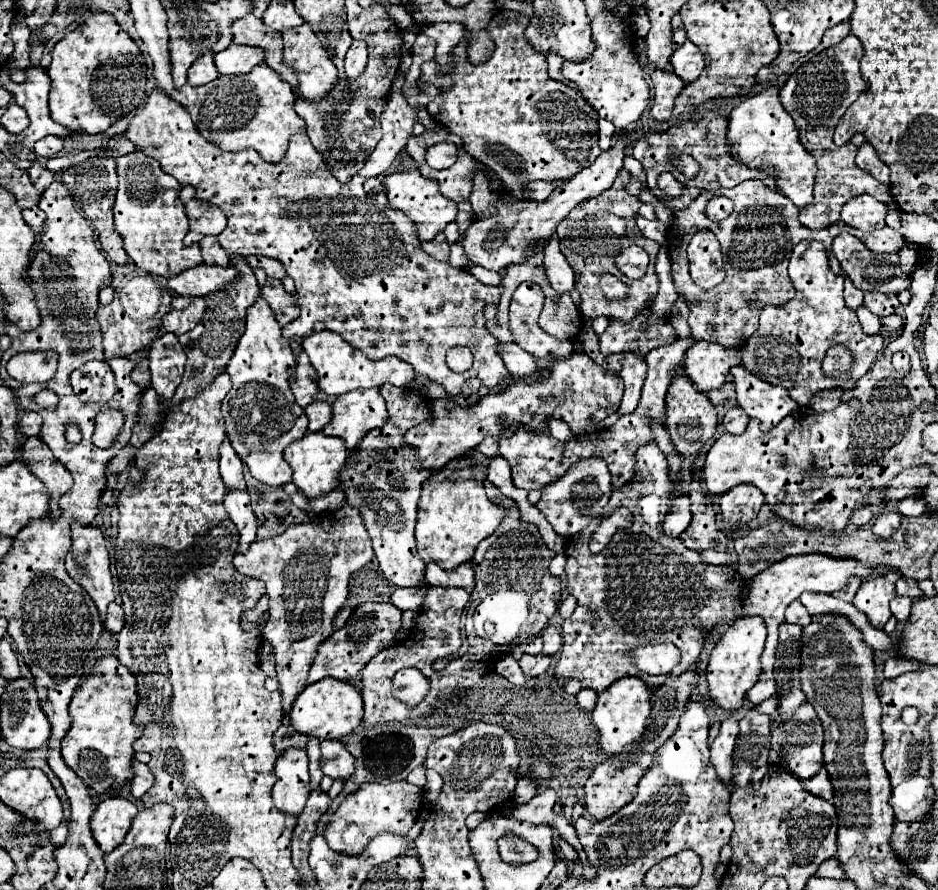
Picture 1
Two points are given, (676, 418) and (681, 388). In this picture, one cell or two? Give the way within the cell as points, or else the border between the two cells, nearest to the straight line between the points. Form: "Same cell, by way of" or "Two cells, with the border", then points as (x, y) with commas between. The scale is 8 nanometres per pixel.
Same cell, by way of (687, 413)

